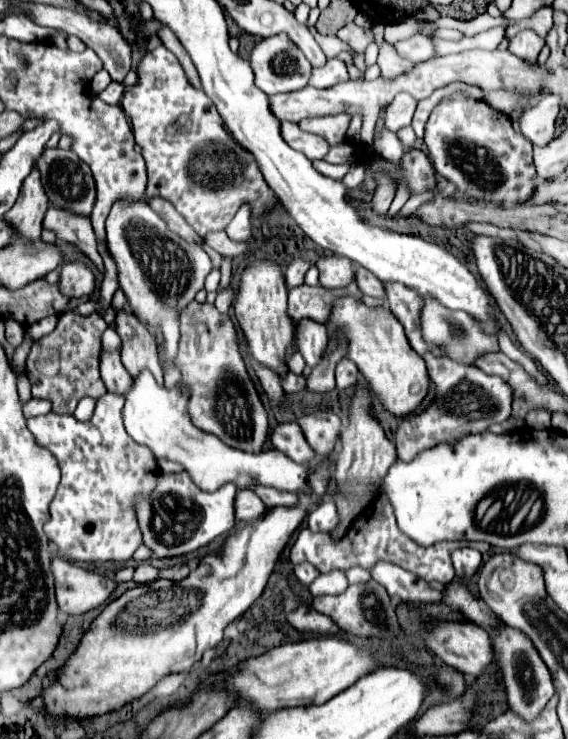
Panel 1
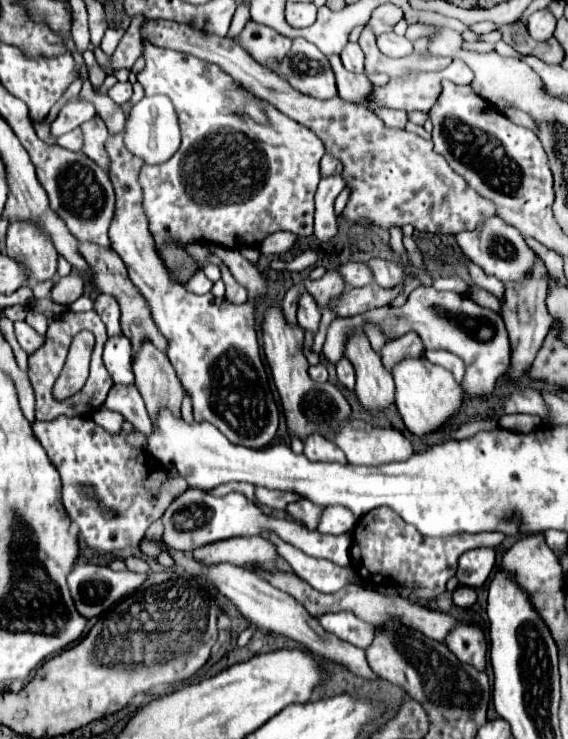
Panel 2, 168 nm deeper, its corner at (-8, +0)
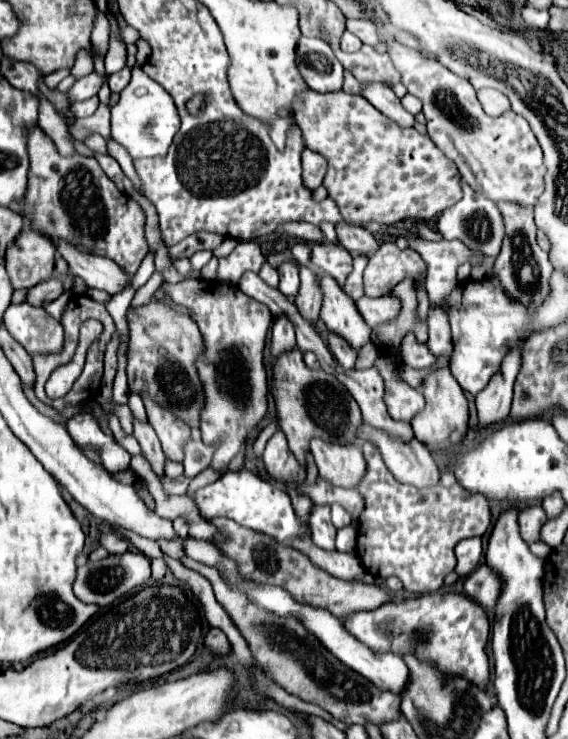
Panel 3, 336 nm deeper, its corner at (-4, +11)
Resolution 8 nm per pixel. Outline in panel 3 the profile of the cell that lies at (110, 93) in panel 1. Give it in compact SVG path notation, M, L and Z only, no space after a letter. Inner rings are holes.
M122 68L120 72L116 72L108 78L112 92L122 92L122 88L126 88L128 82L130 82L130 68Z

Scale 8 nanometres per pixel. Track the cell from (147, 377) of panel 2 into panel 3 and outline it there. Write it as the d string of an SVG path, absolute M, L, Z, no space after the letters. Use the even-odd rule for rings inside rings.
M142 392L142 400L146 406L148 422L156 430L166 458L182 462L182 444L190 438L190 428L186 426L184 420L178 420L178 416L174 416L174 412L158 406L156 400L152 400L148 396L148 392Z

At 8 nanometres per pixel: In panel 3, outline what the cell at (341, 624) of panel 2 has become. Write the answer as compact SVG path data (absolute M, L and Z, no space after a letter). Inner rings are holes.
M424 594L402 604L388 604L370 612L354 612L344 620L346 630L376 652L414 652L420 660L434 660L444 674L460 674L482 690L490 678L486 642L490 622L480 604L464 594Z

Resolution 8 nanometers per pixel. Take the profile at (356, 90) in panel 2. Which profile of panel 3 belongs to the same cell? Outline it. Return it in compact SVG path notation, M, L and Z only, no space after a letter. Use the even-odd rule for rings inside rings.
M360 84L360 88L362 88L362 96L374 108L378 108L382 114L386 114L388 118L392 118L400 126L414 124L414 116L402 108L398 96L392 92L390 86L386 86L386 84Z

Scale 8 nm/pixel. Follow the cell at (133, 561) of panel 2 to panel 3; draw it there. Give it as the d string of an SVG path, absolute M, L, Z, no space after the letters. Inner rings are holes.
M106 532L102 538L100 538L102 546L110 552L110 554L124 554L128 550L132 550L132 544L128 540L124 540L122 536L118 534L112 534L112 532Z

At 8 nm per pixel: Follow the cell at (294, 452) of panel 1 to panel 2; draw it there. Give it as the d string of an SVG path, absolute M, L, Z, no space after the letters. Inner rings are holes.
M318 433L306 437L306 441L304 441L304 455L310 461L338 461L338 463L348 463L348 459L342 453L342 449L336 447L330 439L324 439Z

